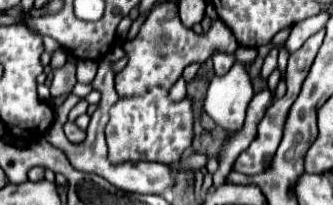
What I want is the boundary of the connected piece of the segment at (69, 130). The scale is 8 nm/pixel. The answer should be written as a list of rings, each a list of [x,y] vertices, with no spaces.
[[[67,122],[63,126],[63,130],[65,130],[65,136],[69,138],[69,142],[73,142],[73,144],[79,144],[85,140],[85,130],[79,130],[73,122]]]

